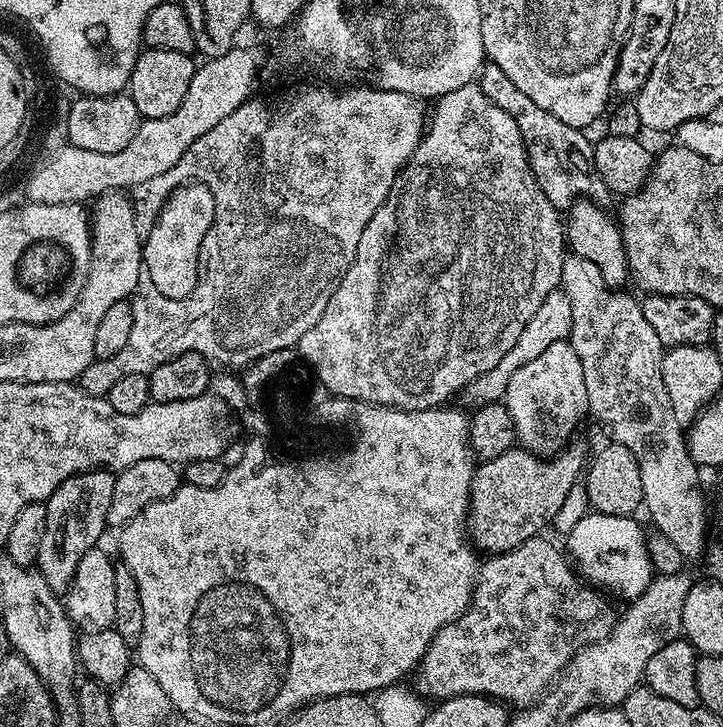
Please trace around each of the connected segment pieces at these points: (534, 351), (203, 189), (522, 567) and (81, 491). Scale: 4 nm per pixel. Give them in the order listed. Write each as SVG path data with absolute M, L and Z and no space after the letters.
M562 290L551 292L546 298L546 302L542 302L542 306L538 306L538 310L534 310L534 314L530 317L530 322L526 322L522 334L518 334L518 342L514 342L514 346L510 346L510 350L506 350L502 362L498 362L498 366L494 366L494 370L486 370L486 374L474 378L474 382L467 384L462 393L463 399L468 399L472 406L503 401L506 386L510 386L510 378L514 378L514 373L522 370L522 366L526 366L526 362L538 358L538 354L542 354L542 350L546 350L546 346L559 340L568 340L570 334L570 300Z
M193 181L182 186L178 186L173 190L170 197L172 203L172 220L160 220L152 229L147 229L144 245L144 266L143 271L159 274L164 268L164 247L172 248L172 284L170 283L170 291L172 295L183 294L184 297L190 298L190 294L197 286L197 268L198 268L198 250L202 243L202 223L200 224L200 196L202 198L209 197L209 187L200 181Z
M543 535L535 536L522 542L522 546L518 546L514 550L489 555L481 563L480 571L476 573L476 585L472 591L472 600L469 602L468 608L454 622L450 622L442 630L438 630L438 634L430 642L426 654L420 659L419 665L415 669L416 684L414 683L414 688L421 696L432 702L449 700L452 696L491 696L493 700L499 700L508 706L513 706L512 704L531 706L552 687L556 677L564 671L564 667L574 658L574 654L578 654L578 650L582 650L588 644L596 644L612 633L612 628L618 619L617 609L612 609L611 602L613 603L613 601L607 595L597 591L593 585L581 579L574 571L569 557L561 549L560 553L550 541L544 539Z
M95 468L92 472L74 474L50 494L46 502L46 530L38 546L35 567L46 578L46 586L57 594L67 593L78 570L78 562L101 543L100 535L108 528L108 507L114 498L116 476L111 471Z

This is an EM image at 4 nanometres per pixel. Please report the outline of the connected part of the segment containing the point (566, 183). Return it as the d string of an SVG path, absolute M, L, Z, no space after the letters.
M485 63L481 68L478 77L478 83L482 94L494 102L520 128L524 149L530 162L530 170L546 198L557 210L567 210L583 198L585 200L594 200L604 202L604 199L610 196L608 187L601 182L600 175L596 173L596 166L592 163L593 141L584 137L585 133L574 126L566 126L566 122L561 122L559 118L554 118L548 110L542 110L542 106L534 106L531 98L526 98L510 78L506 78L506 73L498 70L494 63Z

